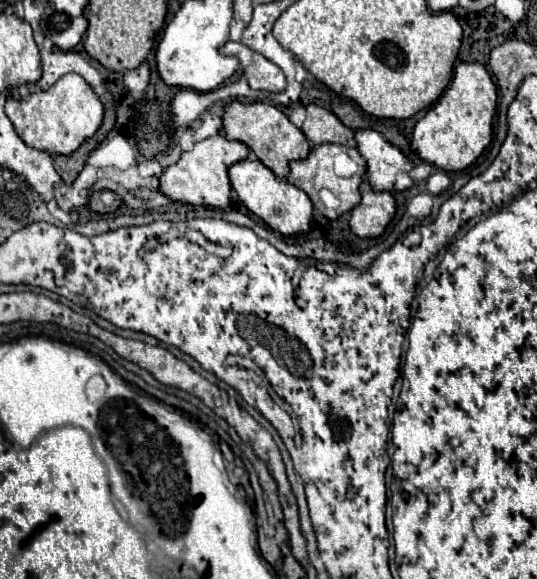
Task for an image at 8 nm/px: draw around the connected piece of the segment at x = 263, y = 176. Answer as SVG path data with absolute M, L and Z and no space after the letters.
M242 160L228 168L228 176L232 182L232 188L236 190L240 202L258 218L262 218L272 230L280 232L282 236L294 236L310 230L312 224L312 202L300 188L292 186L286 180L280 180L274 176L270 168L266 168L262 162Z

